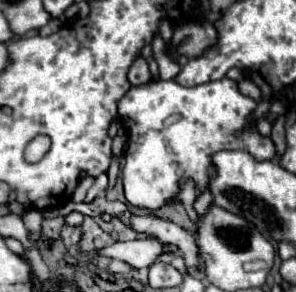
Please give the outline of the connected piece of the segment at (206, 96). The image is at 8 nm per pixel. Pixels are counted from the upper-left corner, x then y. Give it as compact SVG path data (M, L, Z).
M221 78L215 82L185 88L175 80L151 80L141 86L131 86L117 102L117 114L129 132L123 186L131 206L155 210L169 202L179 186L193 178L201 196L195 200L197 214L213 204L209 180L213 176L211 156L219 150L247 150L257 160L273 160L275 144L263 138L255 128L247 128L245 120L255 110L257 102L237 90L237 82Z

